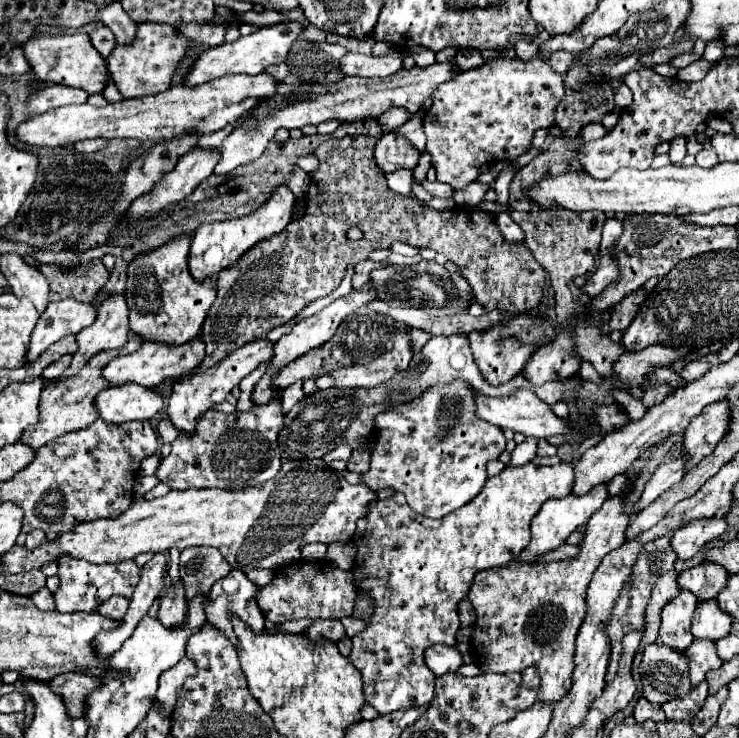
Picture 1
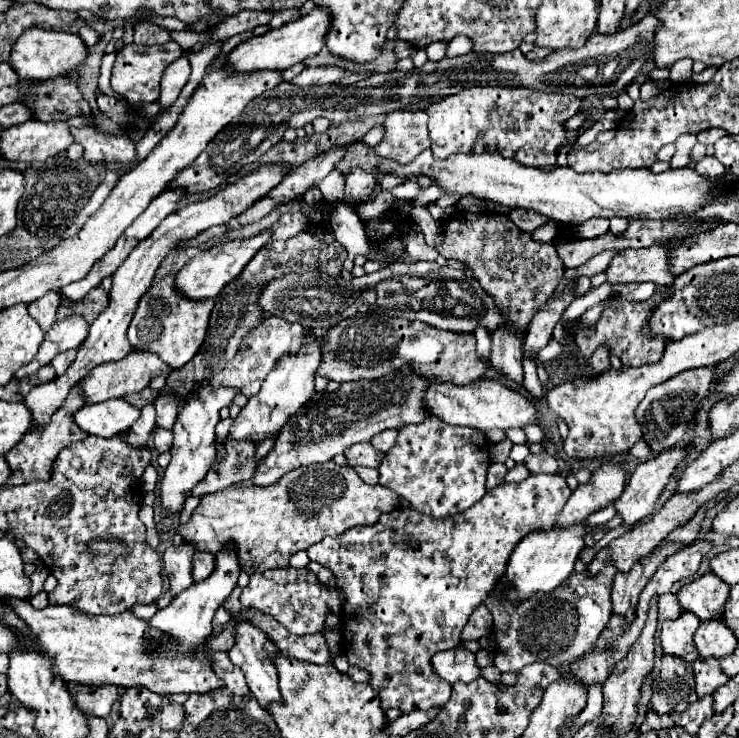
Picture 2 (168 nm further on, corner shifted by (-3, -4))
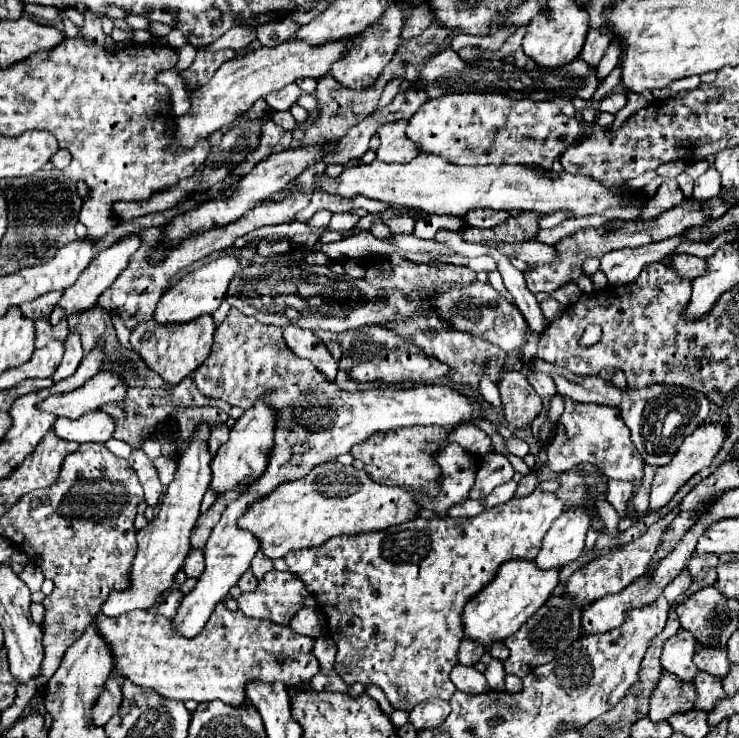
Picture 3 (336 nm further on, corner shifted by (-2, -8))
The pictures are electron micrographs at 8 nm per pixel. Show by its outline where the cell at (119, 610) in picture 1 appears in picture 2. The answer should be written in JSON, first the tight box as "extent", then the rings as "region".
{"extent":[131,602,159,620],"region":[[[153,602],[153,604],[147,604],[147,606],[145,606],[145,604],[139,604],[139,606],[131,608],[131,610],[133,610],[135,616],[139,616],[141,620],[151,620],[151,616],[153,616],[159,608],[157,608],[157,604]]]}

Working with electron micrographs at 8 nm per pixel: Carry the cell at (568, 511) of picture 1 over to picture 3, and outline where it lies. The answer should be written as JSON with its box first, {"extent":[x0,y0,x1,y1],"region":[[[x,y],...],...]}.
{"extent":[462,560,560,646],"region":[[[508,560],[498,570],[496,578],[482,590],[478,596],[466,604],[462,622],[464,622],[464,636],[490,646],[492,642],[500,642],[506,636],[514,634],[526,620],[532,616],[552,594],[560,580],[560,568],[542,570],[534,560]]]}

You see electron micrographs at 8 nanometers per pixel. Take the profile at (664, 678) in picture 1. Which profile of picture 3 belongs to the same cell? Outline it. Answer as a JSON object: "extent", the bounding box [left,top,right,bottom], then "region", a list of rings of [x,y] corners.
{"extent":[648,672,696,722],"region":[[[662,672],[660,682],[650,698],[648,718],[654,722],[668,720],[678,712],[688,712],[696,704],[696,692],[692,682],[682,682],[670,672]]]}

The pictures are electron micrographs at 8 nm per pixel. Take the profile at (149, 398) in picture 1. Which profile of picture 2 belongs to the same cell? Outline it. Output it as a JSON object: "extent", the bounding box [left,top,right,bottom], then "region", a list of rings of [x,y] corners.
{"extent":[73,398,139,438],"region":[[[123,398],[105,400],[103,404],[87,404],[73,416],[81,430],[101,438],[113,438],[117,432],[129,430],[137,418],[139,410],[131,404],[125,404]]]}

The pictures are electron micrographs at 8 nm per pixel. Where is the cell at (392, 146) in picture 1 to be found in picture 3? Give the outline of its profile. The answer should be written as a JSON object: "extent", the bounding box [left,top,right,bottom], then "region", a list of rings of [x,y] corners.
{"extent":[376,120,418,164],"region":[[[396,120],[394,124],[384,124],[384,128],[378,130],[380,136],[380,148],[376,150],[378,160],[406,164],[414,160],[414,156],[418,156],[418,144],[414,144],[406,136],[406,124],[408,120]]]}

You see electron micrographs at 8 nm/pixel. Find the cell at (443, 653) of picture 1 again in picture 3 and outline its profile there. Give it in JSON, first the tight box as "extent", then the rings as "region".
{"extent":[450,664,488,694],"region":[[[456,664],[450,672],[450,680],[460,692],[466,692],[466,694],[480,694],[488,690],[488,682],[484,674],[478,672],[474,666]]]}

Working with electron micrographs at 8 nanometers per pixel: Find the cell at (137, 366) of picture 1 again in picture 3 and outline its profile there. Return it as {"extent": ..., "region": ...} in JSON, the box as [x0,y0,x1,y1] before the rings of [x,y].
{"extent":[38,370,126,418],"region":[[[102,370],[92,376],[84,386],[66,392],[48,396],[38,404],[40,410],[50,410],[56,416],[78,418],[82,414],[98,410],[106,402],[120,402],[126,398],[126,382],[112,370]]]}

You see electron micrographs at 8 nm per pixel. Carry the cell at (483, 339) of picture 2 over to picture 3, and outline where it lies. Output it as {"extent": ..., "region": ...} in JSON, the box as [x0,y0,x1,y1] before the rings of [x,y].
{"extent":[480,374,500,412],"region":[[[484,374],[482,376],[482,380],[480,380],[480,394],[484,396],[484,400],[488,402],[488,404],[492,404],[494,406],[494,410],[498,412],[500,410],[500,396],[498,396],[498,388],[496,388],[496,384]]]}

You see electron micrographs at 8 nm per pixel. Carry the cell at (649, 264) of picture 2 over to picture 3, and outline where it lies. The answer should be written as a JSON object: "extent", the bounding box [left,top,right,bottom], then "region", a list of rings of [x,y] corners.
{"extent":[668,254,706,280],"region":[[[674,254],[670,256],[670,262],[668,262],[670,268],[678,268],[678,272],[682,272],[682,276],[694,280],[698,276],[702,276],[706,272],[706,262],[704,258],[696,258],[696,256],[690,256],[690,254]]]}

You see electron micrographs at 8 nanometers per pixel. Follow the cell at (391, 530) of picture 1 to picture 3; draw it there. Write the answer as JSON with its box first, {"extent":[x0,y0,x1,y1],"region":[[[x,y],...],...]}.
{"extent":[286,490,564,712],"region":[[[534,490],[530,496],[512,498],[472,518],[414,518],[378,532],[330,538],[318,548],[288,552],[286,564],[292,574],[304,580],[306,588],[318,598],[318,606],[328,618],[330,634],[334,636],[332,640],[338,646],[334,668],[340,678],[348,686],[354,682],[380,686],[392,708],[410,712],[416,704],[428,698],[450,700],[456,688],[448,674],[458,662],[458,646],[464,636],[464,606],[496,576],[500,564],[506,560],[534,560],[540,552],[542,538],[562,512],[564,504],[554,496],[554,492]]]}

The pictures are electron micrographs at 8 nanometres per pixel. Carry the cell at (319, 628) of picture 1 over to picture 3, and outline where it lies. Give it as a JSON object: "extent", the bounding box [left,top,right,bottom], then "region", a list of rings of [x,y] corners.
{"extent":[94,604,320,706],"region":[[[218,604],[206,622],[204,630],[196,638],[184,638],[178,632],[170,628],[170,620],[164,616],[156,616],[154,610],[134,610],[116,618],[108,616],[96,616],[94,626],[98,628],[100,636],[106,640],[112,652],[114,668],[112,672],[120,678],[126,678],[142,688],[150,688],[160,696],[166,696],[170,700],[196,700],[196,702],[210,702],[210,700],[222,700],[224,704],[238,706],[244,702],[244,686],[250,680],[280,680],[288,686],[288,690],[300,688],[302,684],[308,684],[310,678],[320,670],[320,664],[312,652],[314,638],[302,636],[292,632],[290,628],[282,628],[270,620],[250,620],[248,616],[242,616],[242,612],[230,612],[224,604]]]}

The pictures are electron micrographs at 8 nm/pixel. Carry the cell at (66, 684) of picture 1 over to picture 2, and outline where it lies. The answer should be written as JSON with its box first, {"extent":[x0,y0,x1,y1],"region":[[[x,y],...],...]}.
{"extent":[75,684,119,718],"region":[[[113,684],[87,688],[85,692],[75,694],[75,702],[85,714],[93,714],[93,716],[101,716],[101,718],[109,716],[111,706],[117,698],[119,698],[119,688],[115,688]]]}

